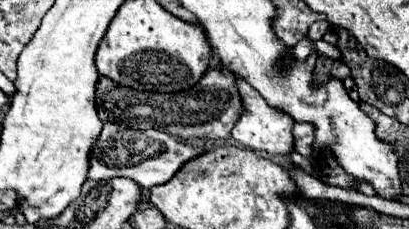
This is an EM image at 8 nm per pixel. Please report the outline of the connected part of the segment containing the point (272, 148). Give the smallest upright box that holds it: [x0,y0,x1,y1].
[231,73,295,155]

